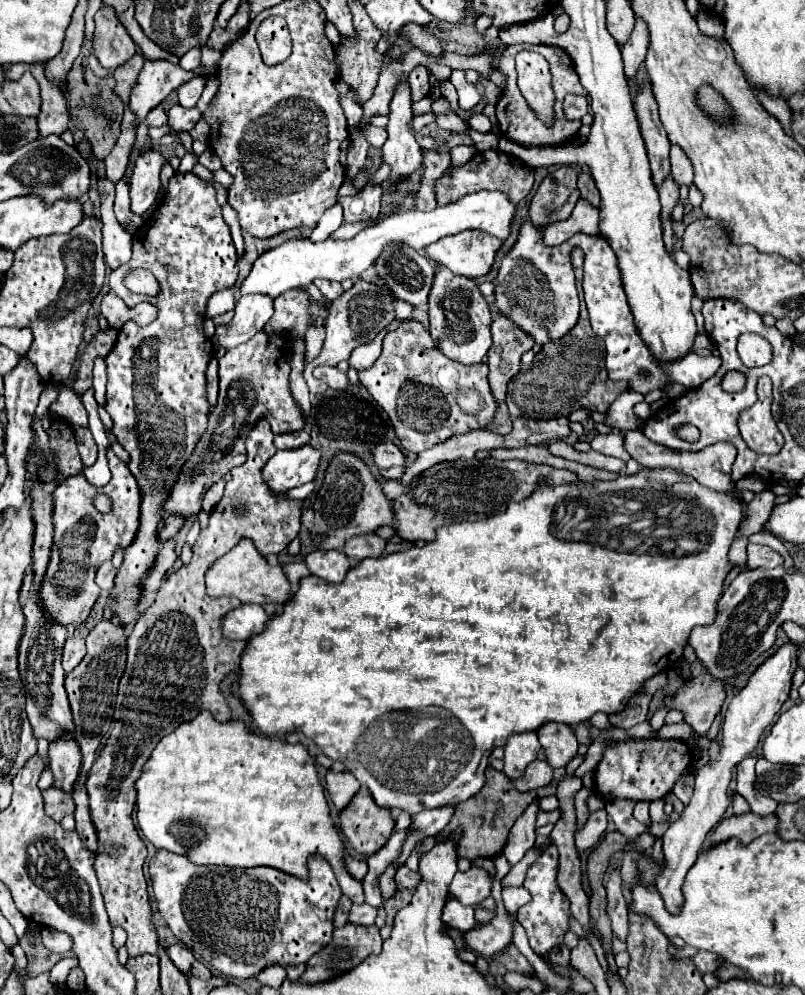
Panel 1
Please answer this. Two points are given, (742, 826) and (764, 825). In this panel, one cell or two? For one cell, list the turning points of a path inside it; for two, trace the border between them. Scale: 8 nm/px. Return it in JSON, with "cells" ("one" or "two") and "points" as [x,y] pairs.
{"cells":"one","points":[[746,821]]}

